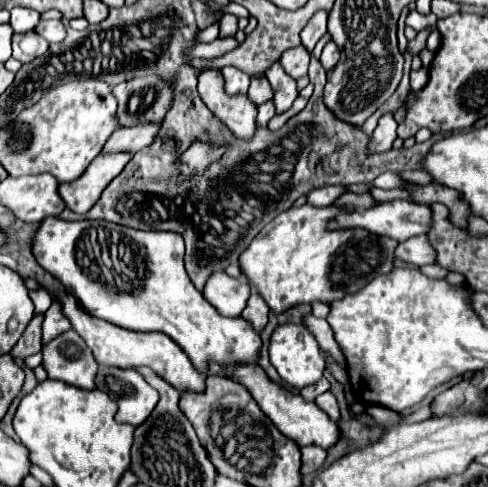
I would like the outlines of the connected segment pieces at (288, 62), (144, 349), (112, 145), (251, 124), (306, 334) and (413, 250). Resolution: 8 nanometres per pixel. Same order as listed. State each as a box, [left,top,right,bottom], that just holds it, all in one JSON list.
[[280,45,310,79],[54,293,206,393],[102,125,160,153],[198,71,256,139],[270,323,326,389],[394,235,436,267]]

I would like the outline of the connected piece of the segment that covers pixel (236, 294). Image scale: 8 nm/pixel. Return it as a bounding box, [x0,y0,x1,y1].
[202,271,252,317]

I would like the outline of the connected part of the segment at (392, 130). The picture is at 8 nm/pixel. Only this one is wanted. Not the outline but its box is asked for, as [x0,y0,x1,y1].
[370,113,398,153]

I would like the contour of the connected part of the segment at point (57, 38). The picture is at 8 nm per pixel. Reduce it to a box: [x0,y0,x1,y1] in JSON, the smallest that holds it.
[34,19,66,43]

